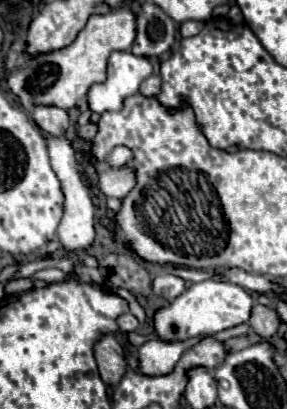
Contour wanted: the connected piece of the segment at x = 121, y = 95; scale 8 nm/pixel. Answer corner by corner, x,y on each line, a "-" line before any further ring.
114,52
108,60
108,80
94,84
88,92
88,104
92,112
122,110
128,96
136,94
142,80
154,72
152,60
146,56
134,56
132,52

